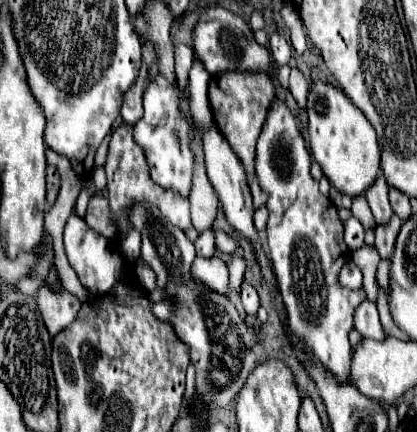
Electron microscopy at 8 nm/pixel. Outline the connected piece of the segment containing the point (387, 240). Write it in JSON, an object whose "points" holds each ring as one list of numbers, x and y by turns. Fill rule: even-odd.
{"points":[[393,215,389,219,389,223,377,225,377,229,375,229,375,247,377,247,377,251,379,251,379,255,383,259,389,259,391,257,395,239,399,235,399,229,401,229,401,219,397,215]]}

